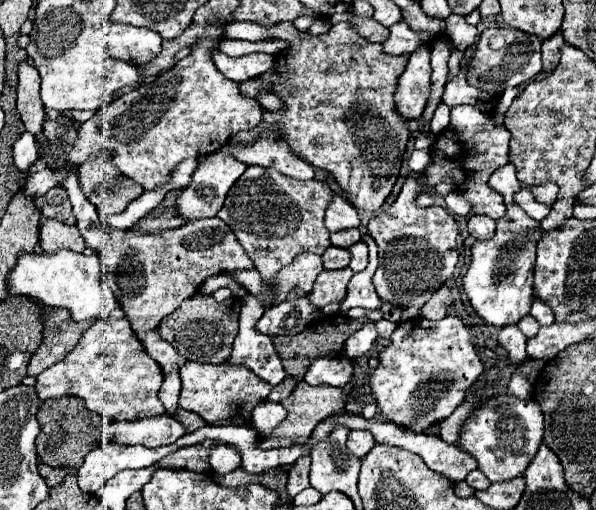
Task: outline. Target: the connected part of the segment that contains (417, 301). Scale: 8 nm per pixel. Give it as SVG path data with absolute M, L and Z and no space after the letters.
M408 178L394 204L386 212L376 214L368 224L370 236L374 238L380 250L378 252L380 264L372 278L372 284L384 302L404 308L400 322L418 316L420 308L446 282L446 278L452 276L454 266L458 262L456 220L444 208L438 206L418 208L416 206L418 192L420 182L416 178Z

